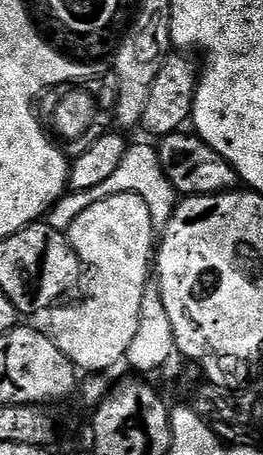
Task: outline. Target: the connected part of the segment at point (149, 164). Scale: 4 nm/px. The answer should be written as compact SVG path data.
M133 144L130 145L127 156L123 156L119 168L104 184L98 184L95 188L87 188L87 192L66 192L62 194L60 200L48 212L48 224L56 230L68 231L70 224L75 220L75 216L79 216L79 212L87 212L87 208L91 204L116 194L143 196L143 200L147 203L147 208L151 212L153 225L157 228L163 228L168 224L179 201L178 190L172 186L171 180L164 174L158 151L153 146Z

